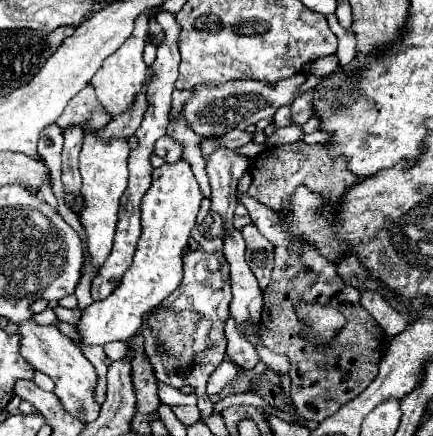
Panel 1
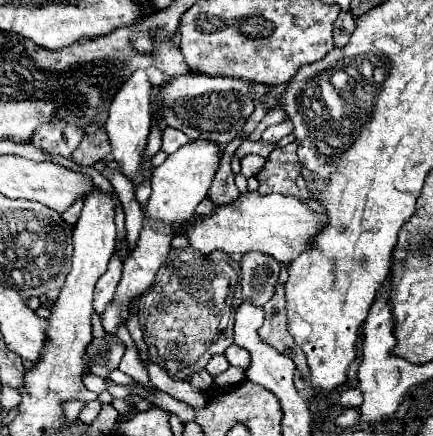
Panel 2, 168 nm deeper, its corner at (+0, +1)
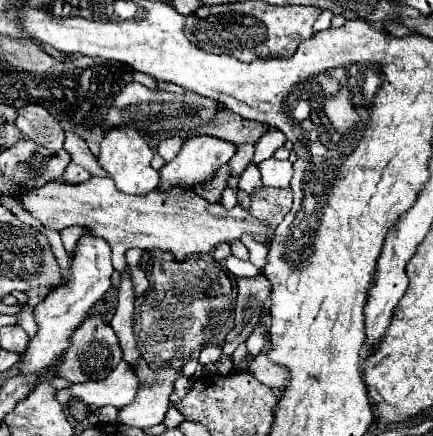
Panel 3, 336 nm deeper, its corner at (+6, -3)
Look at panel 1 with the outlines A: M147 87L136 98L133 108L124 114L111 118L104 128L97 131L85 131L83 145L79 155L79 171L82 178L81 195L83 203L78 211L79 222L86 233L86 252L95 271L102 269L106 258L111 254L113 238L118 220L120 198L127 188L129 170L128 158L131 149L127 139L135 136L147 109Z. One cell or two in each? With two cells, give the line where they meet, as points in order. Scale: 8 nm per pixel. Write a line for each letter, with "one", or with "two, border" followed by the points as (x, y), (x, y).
A: two, border (96, 131), (95, 133), (101, 137), (124, 137), (126, 139)

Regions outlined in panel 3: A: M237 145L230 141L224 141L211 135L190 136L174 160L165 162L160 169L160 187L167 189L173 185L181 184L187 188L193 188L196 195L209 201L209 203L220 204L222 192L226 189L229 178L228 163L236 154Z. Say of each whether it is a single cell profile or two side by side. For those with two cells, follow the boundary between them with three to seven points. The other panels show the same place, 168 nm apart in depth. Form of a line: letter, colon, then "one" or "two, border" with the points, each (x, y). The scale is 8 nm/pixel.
A: two, border (227, 164), (222, 164), (209, 180), (198, 183), (193, 188)

